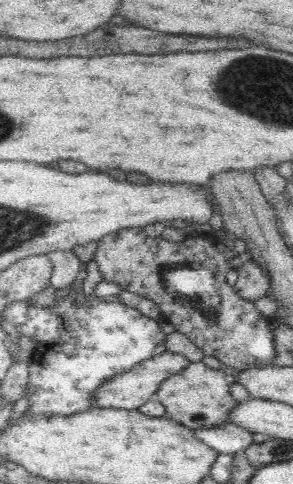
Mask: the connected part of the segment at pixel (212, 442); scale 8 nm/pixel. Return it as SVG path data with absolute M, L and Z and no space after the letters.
M229 422L217 424L217 426L189 428L189 431L218 454L231 455L239 450L244 451L247 446L253 444L251 432L241 429L241 427L235 427Z

